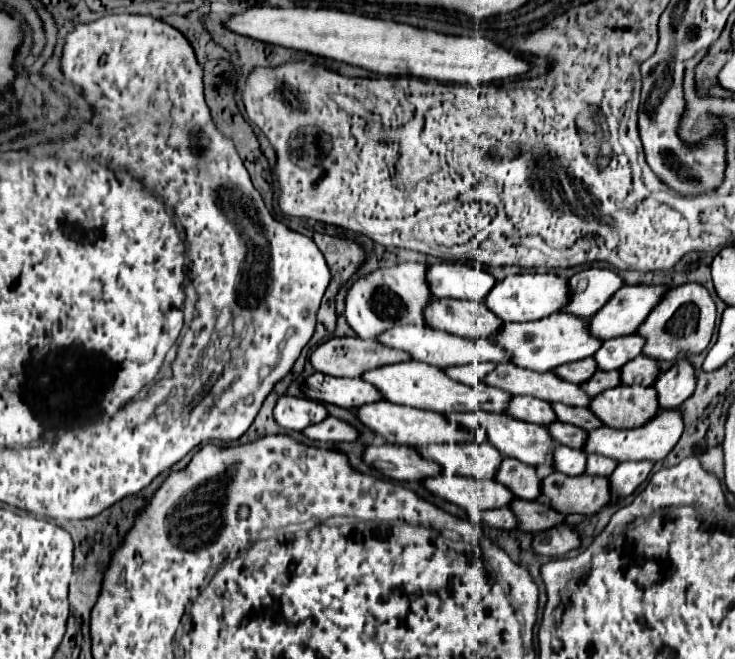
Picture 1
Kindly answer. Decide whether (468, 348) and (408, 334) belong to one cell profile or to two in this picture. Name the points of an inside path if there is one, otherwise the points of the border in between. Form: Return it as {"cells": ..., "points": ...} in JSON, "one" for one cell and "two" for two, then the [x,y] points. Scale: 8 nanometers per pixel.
{"cells":"one","points":[[428,341]]}

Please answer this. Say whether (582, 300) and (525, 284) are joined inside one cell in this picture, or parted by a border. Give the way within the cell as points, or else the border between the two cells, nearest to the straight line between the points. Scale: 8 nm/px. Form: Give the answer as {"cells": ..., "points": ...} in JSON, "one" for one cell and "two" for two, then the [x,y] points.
{"cells":"two","points":[[560,312],[560,310],[564,307],[564,304],[566,304],[566,302],[569,300],[569,297],[571,296],[570,294],[568,294],[568,281]]}

